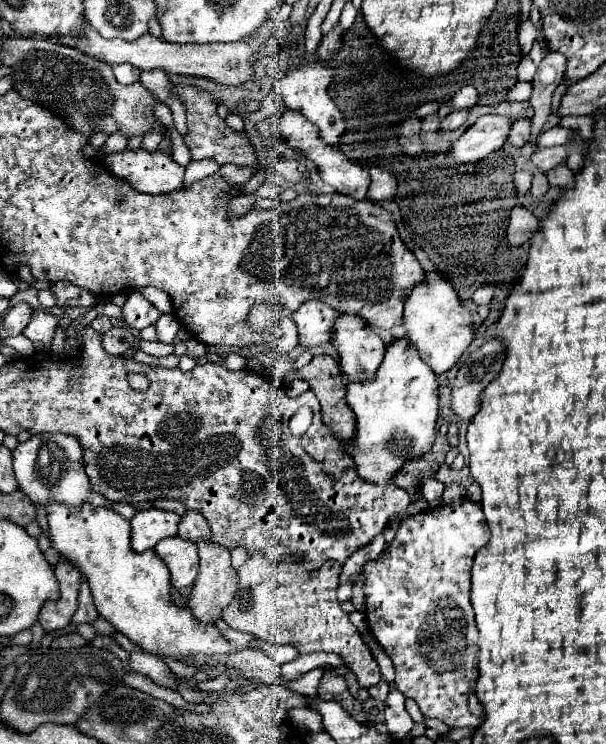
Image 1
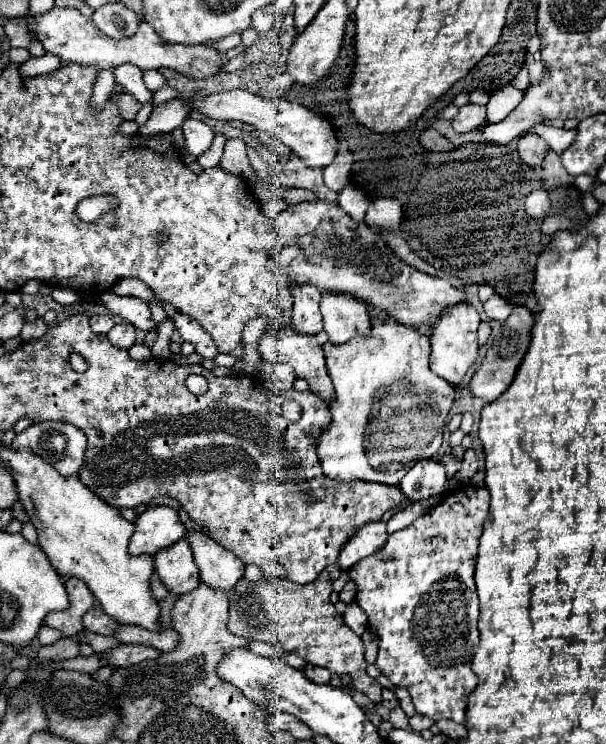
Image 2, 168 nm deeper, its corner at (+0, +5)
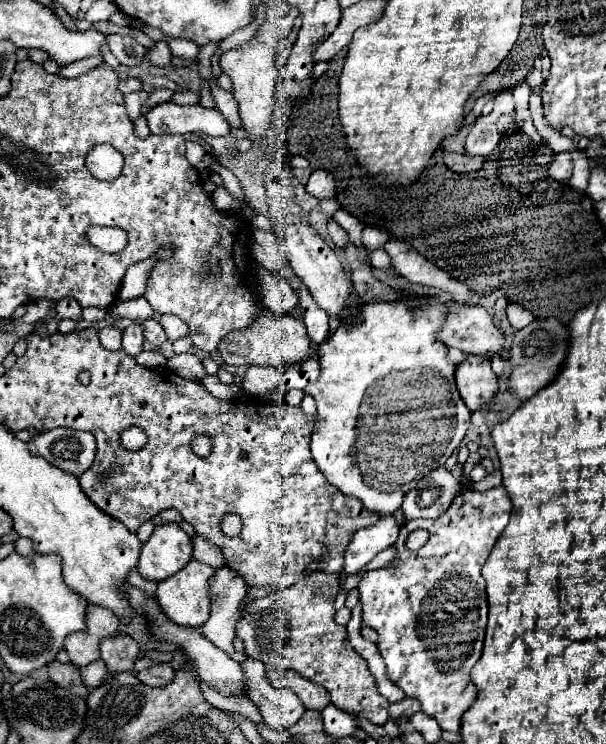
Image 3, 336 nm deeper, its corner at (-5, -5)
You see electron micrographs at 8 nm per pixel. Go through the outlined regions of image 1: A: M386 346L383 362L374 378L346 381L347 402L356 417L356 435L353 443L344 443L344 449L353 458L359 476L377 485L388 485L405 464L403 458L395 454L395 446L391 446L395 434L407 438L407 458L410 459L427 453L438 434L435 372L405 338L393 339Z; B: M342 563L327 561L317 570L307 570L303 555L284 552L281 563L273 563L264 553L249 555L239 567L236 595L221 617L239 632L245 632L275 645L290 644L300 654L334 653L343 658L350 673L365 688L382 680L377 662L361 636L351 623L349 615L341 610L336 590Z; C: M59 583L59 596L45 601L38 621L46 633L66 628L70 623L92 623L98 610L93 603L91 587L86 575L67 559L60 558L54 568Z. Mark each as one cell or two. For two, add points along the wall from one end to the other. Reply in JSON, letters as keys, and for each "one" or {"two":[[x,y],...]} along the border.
{"A":"one","B":"one","C":{"two":[[82,575],[77,591],[77,604],[71,617],[72,622]]}}

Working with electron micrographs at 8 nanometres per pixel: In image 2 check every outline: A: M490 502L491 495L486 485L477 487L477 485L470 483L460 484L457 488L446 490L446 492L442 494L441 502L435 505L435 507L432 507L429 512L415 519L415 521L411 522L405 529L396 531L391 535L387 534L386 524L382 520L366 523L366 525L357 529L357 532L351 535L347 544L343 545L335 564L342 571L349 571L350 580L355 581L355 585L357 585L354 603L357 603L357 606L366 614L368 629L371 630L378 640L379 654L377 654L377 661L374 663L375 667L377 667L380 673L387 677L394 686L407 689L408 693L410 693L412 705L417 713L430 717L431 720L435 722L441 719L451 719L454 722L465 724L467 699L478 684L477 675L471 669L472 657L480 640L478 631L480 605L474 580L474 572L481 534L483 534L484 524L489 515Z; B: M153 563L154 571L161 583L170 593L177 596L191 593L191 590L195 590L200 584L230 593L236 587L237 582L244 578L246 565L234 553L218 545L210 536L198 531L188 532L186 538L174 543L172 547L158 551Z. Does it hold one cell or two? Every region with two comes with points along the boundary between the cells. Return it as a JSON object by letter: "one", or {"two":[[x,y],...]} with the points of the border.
{"A":{"two":[[388,535],[385,542],[377,550],[361,558],[349,570]]},"B":{"two":[[186,537],[194,563],[198,569],[200,583]]}}

